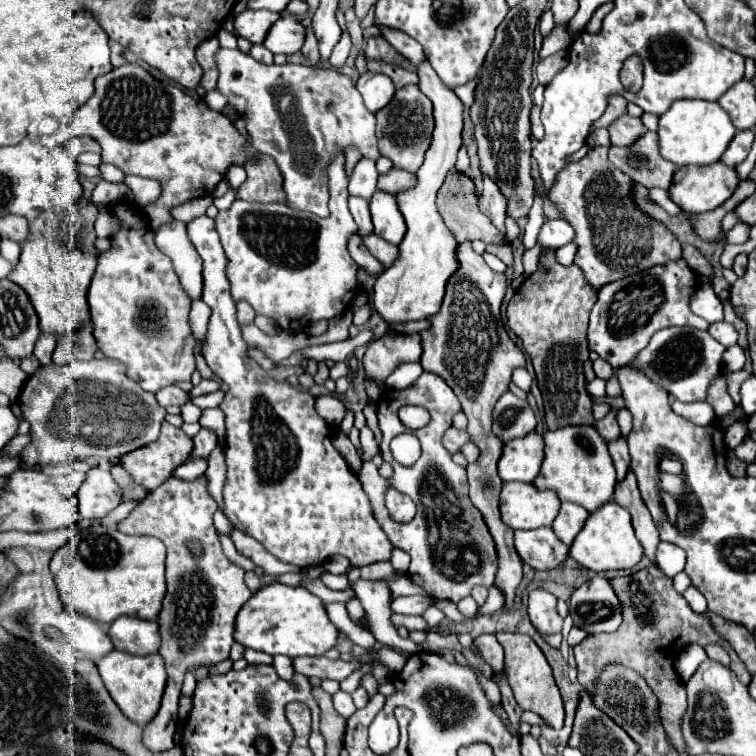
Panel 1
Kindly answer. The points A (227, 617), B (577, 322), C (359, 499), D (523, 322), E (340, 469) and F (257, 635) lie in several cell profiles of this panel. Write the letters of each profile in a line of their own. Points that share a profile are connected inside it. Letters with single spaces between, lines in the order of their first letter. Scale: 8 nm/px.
A
B D
C E
F

